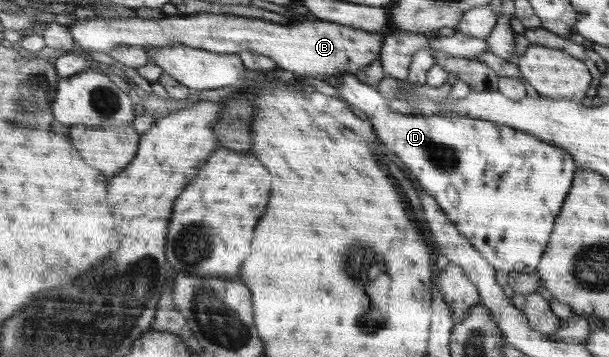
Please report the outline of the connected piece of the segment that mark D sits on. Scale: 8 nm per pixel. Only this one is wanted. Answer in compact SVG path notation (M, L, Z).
M338 73L340 99L356 106L368 116L378 139L393 151L430 196L436 199L446 217L460 234L482 253L495 268L511 273L536 272L542 254L550 242L554 220L560 214L566 195L572 187L574 158L566 150L544 141L533 133L497 121L460 114L405 115L393 111L378 88L358 80L354 73Z

